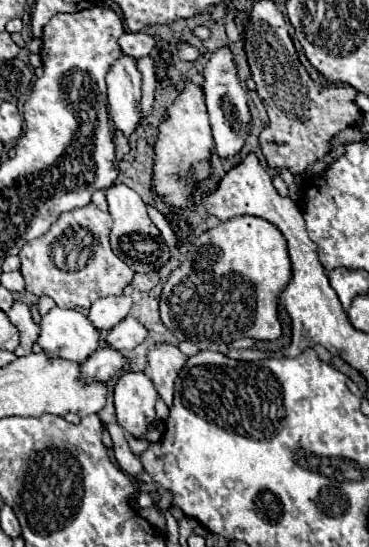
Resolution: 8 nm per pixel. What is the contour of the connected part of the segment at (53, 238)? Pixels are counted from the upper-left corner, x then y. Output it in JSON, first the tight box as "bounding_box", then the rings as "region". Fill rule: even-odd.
{"bounding_box":[19,203,133,309],"region":[[[93,203],[61,213],[59,221],[43,237],[25,243],[19,251],[25,289],[37,297],[51,297],[63,309],[89,309],[101,297],[123,295],[123,289],[133,279],[133,271],[109,247],[111,225],[111,215]]]}

